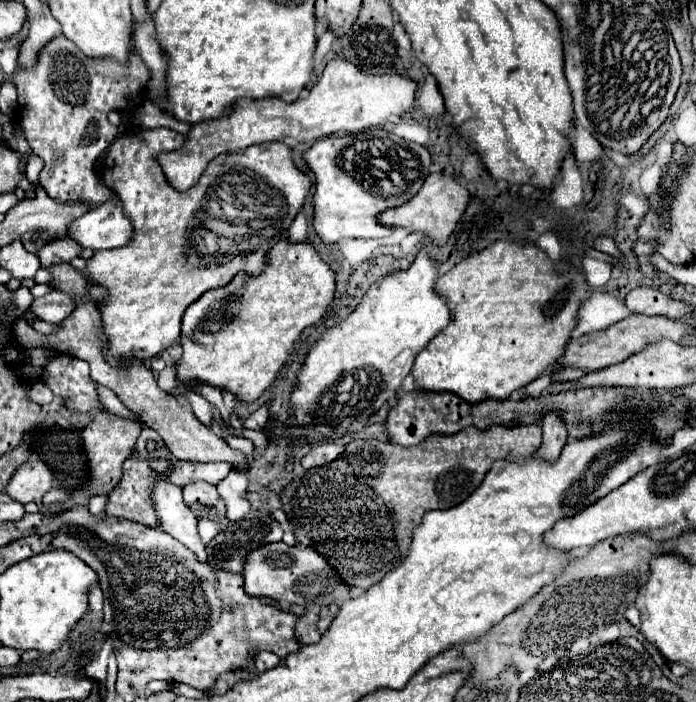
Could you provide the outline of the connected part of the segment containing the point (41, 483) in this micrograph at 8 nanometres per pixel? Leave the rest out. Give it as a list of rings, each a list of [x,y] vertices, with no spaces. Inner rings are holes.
[[[29,458],[17,472],[11,476],[5,492],[19,504],[35,502],[41,504],[41,498],[53,486],[53,472],[41,458]]]

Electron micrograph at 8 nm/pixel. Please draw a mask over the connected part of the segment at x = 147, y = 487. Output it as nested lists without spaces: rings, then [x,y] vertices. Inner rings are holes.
[[[143,428],[139,440],[137,440],[137,458],[129,458],[125,464],[123,464],[123,478],[121,482],[115,486],[115,490],[109,494],[107,498],[107,506],[105,506],[105,516],[113,516],[113,518],[125,518],[125,520],[133,520],[133,522],[139,522],[139,524],[145,524],[145,526],[157,526],[157,518],[155,518],[155,510],[153,510],[153,504],[151,504],[151,486],[153,486],[153,470],[147,462],[147,458],[167,458],[169,456],[169,450],[167,446],[161,442],[159,434],[157,432],[151,432],[151,428]],[[153,440],[157,444],[157,448],[153,452],[147,450],[147,442]]]

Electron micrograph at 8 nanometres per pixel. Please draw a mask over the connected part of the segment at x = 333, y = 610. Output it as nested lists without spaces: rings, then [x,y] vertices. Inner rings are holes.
[[[331,604],[331,606],[321,608],[321,612],[319,612],[319,624],[317,624],[319,626],[319,632],[325,632],[329,628],[329,624],[337,616],[337,612],[339,612],[339,606],[337,604]]]

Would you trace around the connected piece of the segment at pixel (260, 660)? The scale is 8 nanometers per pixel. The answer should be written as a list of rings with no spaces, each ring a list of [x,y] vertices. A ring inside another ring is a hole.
[[[259,652],[257,658],[255,658],[255,666],[259,672],[265,672],[265,670],[271,670],[279,664],[281,660],[273,654],[273,652]]]

